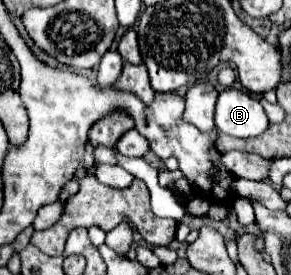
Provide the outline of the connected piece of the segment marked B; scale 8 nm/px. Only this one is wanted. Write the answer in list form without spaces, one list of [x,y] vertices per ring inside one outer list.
[[[226,88],[216,104],[216,128],[234,138],[252,138],[268,128],[268,118],[254,96]]]

